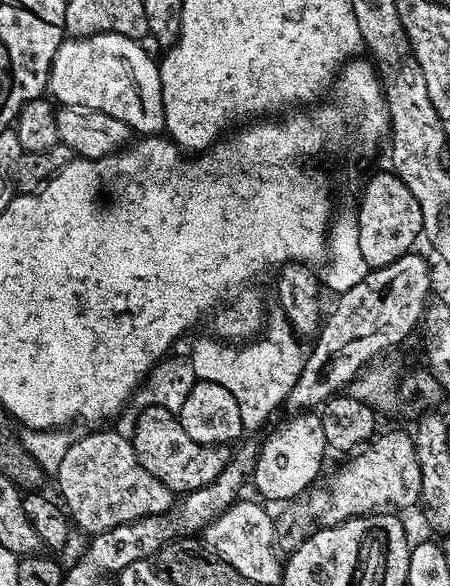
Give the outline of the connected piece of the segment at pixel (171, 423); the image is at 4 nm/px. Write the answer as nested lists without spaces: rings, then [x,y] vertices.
[[[148,405],[142,409],[130,440],[138,455],[138,463],[142,463],[142,467],[146,467],[146,471],[150,471],[154,479],[161,481],[176,495],[183,495],[214,483],[214,479],[222,475],[230,458],[228,445],[194,443],[194,439],[186,435],[179,416],[160,406]]]

